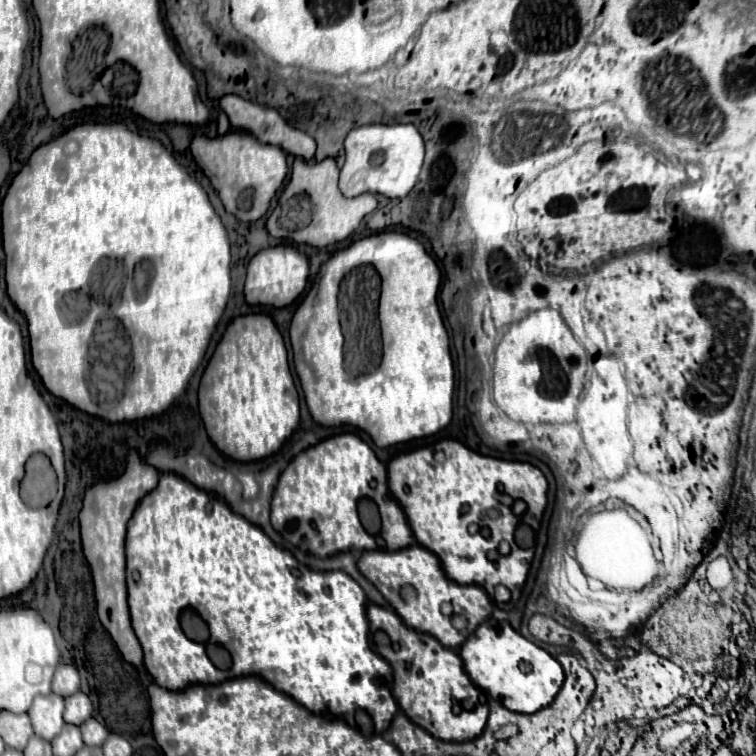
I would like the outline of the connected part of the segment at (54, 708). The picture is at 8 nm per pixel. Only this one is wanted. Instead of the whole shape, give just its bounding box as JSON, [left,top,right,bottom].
[29,696,63,742]

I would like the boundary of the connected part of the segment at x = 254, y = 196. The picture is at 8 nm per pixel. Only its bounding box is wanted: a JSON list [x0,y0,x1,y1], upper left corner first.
[191,132,289,222]

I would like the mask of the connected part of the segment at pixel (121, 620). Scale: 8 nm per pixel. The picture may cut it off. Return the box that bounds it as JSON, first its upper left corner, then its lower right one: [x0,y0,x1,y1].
[79,452,159,672]

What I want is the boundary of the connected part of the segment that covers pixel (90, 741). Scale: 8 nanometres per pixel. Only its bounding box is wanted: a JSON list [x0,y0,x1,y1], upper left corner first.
[81,718,109,746]

